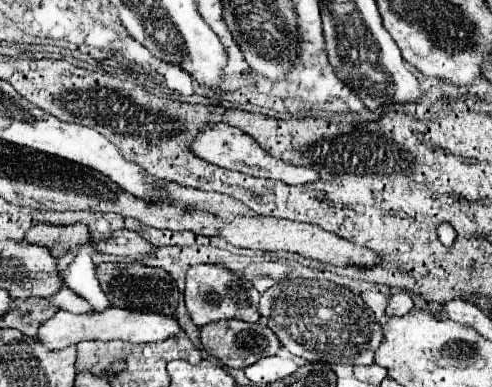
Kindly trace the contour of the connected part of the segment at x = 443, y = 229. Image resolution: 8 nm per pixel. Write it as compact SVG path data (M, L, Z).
M439 224L437 226L437 236L439 236L439 240L441 240L441 244L443 246L453 246L453 242L455 242L455 238L457 238L457 232L453 230L453 226L451 224Z

